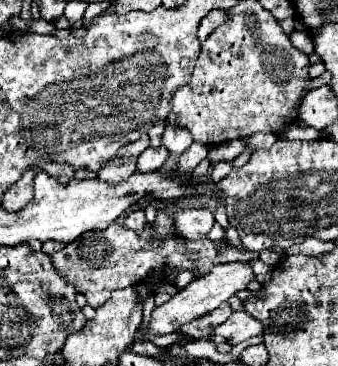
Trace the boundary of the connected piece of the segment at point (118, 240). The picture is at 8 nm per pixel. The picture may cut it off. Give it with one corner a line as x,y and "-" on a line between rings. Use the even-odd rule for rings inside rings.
160,212
158,222
144,236
138,236
134,230
128,230
126,226
114,222
106,230
86,232
86,236
80,236
78,240
74,240
74,244
66,244
64,250
54,252
50,260
54,268
58,268
58,272
62,272
62,276
86,296
88,304
98,308
110,298
114,290
138,282
148,282
150,274
166,280
166,276
170,276
172,272
198,270
198,276
204,276
212,270
220,244
222,242
212,242
208,238
186,242
172,236
172,216

